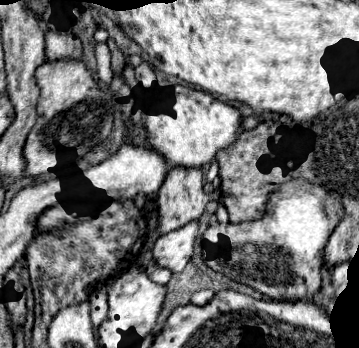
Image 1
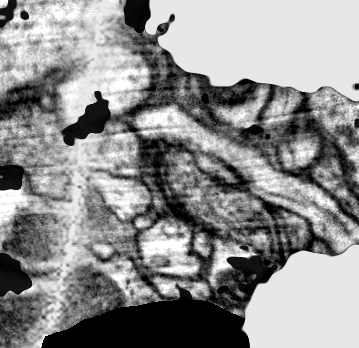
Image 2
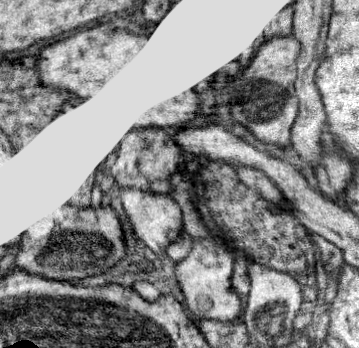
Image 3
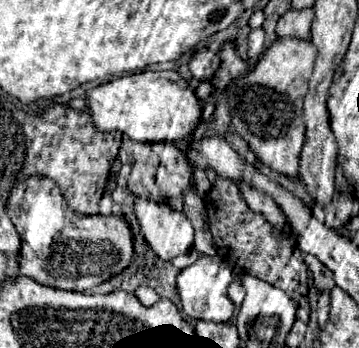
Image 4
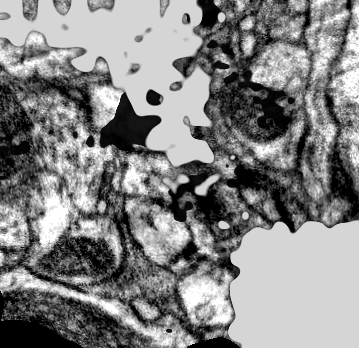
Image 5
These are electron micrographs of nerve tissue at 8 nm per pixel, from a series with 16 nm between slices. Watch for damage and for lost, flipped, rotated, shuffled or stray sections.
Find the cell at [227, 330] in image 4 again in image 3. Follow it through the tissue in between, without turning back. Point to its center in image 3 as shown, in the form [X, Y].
[233, 338]

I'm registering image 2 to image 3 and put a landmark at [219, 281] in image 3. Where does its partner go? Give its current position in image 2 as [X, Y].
[179, 246]

